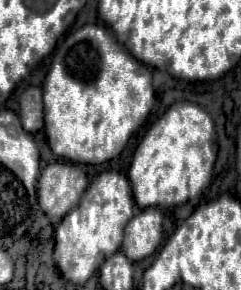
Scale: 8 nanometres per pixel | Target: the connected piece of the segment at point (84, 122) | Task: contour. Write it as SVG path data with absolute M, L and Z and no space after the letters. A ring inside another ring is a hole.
M84 25L54 51L44 83L44 123L54 155L100 165L122 153L130 135L146 121L154 103L152 73L134 59L108 27Z

